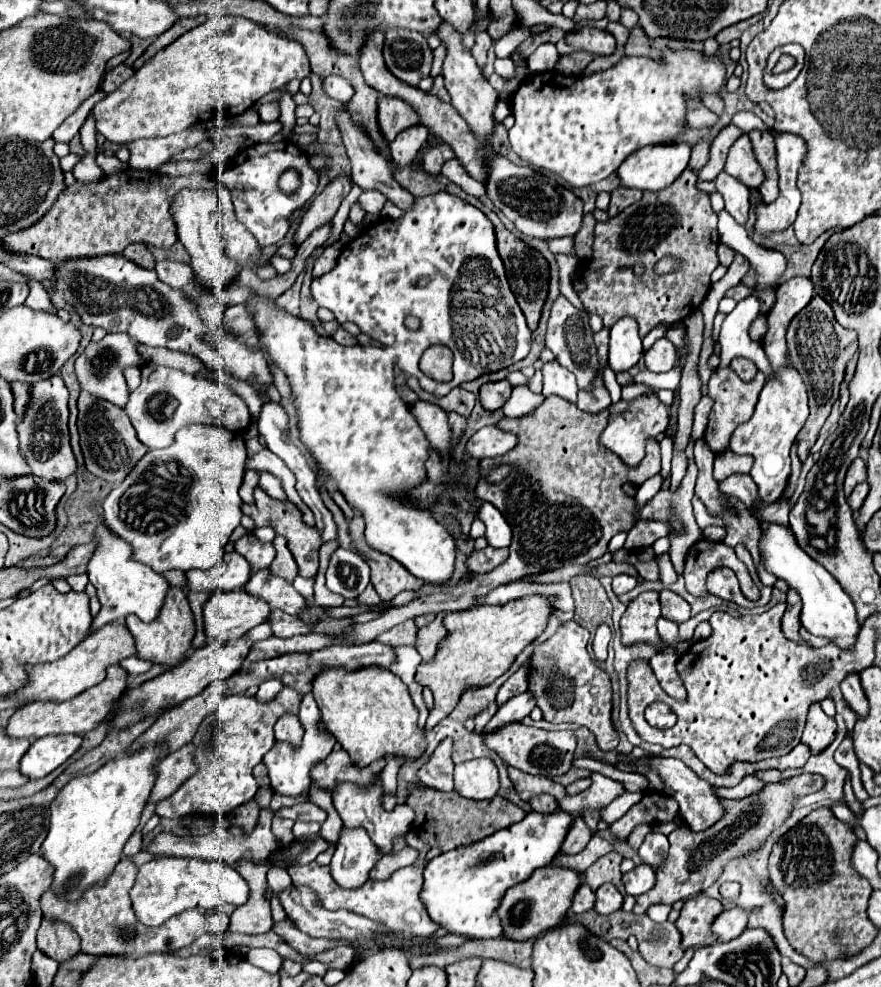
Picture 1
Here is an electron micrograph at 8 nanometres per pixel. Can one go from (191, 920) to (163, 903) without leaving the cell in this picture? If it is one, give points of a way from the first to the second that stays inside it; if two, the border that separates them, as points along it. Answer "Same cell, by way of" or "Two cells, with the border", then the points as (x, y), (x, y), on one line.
Two cells, with the border (138, 868), (135, 884), (130, 890), (130, 898), (137, 919), (141, 923), (149, 927), (158, 927), (171, 917), (188, 910), (196, 909), (205, 913)

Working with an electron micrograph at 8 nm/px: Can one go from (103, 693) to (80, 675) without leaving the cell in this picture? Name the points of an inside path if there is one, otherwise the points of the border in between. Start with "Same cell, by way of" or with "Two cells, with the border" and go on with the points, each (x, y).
Two cells, with the border (29, 701), (61, 702), (73, 699), (73, 697), (102, 683), (105, 680), (107, 669), (111, 665), (119, 664)

